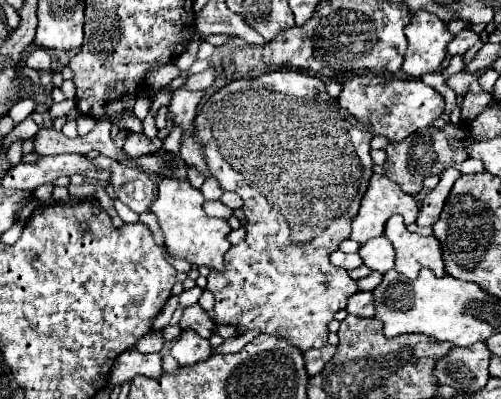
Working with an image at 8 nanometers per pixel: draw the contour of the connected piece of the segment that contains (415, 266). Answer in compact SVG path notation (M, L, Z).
M394 215L386 223L384 235L390 239L396 251L396 271L416 279L418 271L422 267L428 267L434 271L434 275L444 277L444 259L442 259L442 249L436 237L422 237L416 233L410 233L402 221L402 215Z

